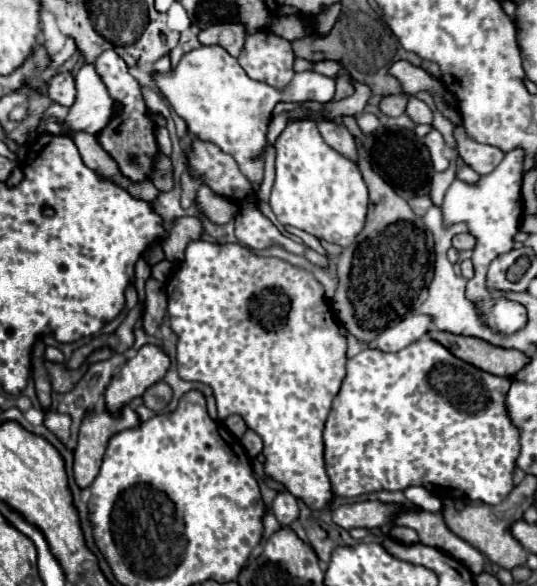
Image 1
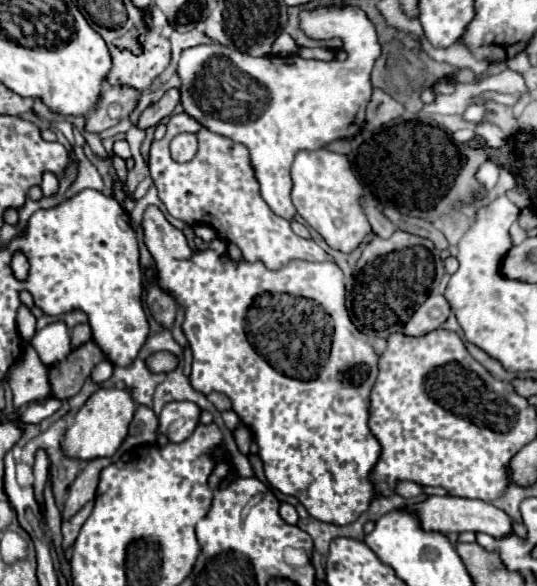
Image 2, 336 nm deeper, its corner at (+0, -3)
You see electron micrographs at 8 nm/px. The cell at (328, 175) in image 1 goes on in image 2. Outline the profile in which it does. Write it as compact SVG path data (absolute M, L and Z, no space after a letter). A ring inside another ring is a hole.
M325 148L301 150L295 156L291 178L293 178L291 198L293 206L297 208L297 214L301 214L303 220L311 228L315 228L331 248L349 254L363 242L367 234L371 234L371 226L361 206L363 186L351 172L347 156L329 152Z

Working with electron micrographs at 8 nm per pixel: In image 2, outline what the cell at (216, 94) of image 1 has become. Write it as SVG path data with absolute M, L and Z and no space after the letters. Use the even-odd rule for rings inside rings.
M331 4L313 10L303 10L299 14L299 22L303 32L312 39L314 35L337 35L337 38L343 40L343 50L347 52L347 58L343 62L305 60L301 56L255 58L237 50L229 50L217 42L183 50L177 68L183 82L179 90L185 112L207 130L227 136L249 148L251 164L261 184L261 196L269 204L269 208L285 220L293 220L295 216L295 206L291 202L291 162L295 154L301 150L325 148L333 140L353 138L361 130L361 124L365 122L365 108L373 92L371 70L375 60L381 56L375 26L367 18L367 14L357 6Z

